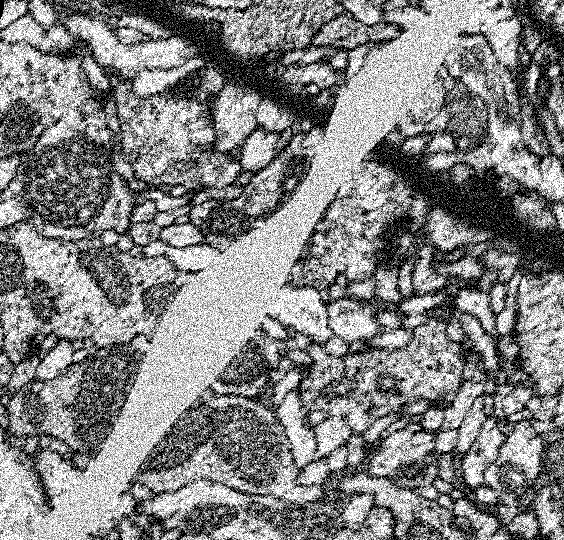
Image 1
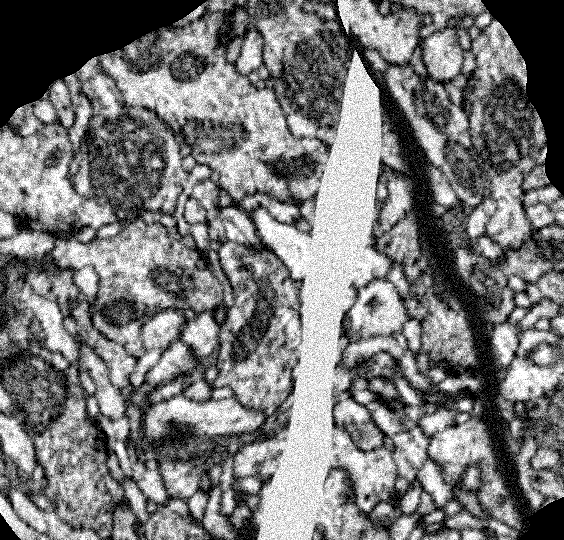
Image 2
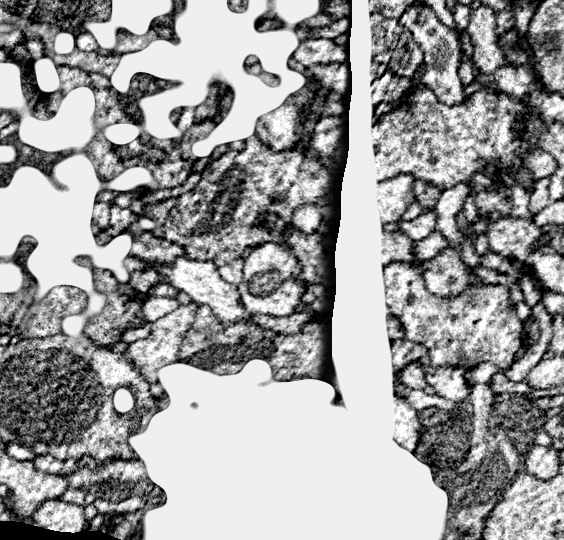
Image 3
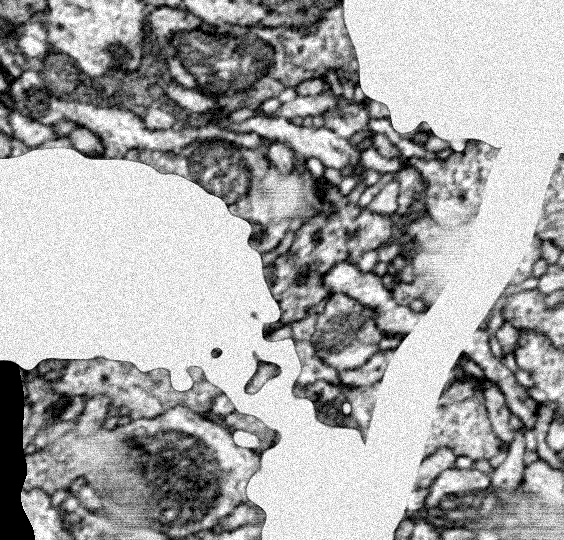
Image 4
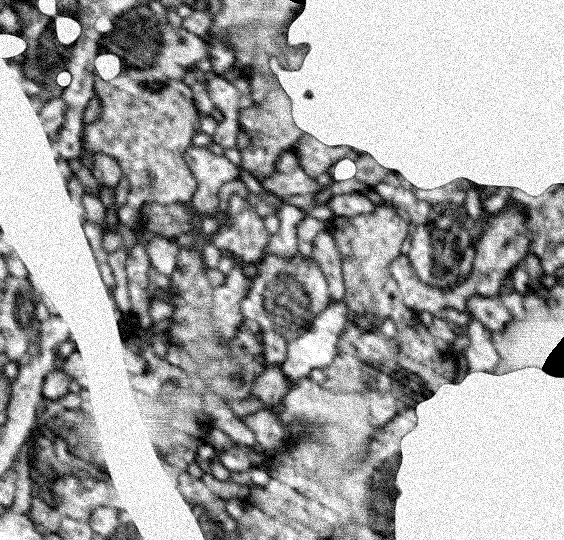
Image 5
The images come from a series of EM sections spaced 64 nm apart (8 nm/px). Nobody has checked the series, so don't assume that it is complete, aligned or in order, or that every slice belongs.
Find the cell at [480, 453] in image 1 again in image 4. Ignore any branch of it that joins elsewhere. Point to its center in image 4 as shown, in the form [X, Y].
[507, 475]

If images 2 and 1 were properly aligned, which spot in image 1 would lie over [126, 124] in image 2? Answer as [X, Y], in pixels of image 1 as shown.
[39, 206]

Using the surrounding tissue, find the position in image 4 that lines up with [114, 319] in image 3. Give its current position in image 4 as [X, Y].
[214, 393]

